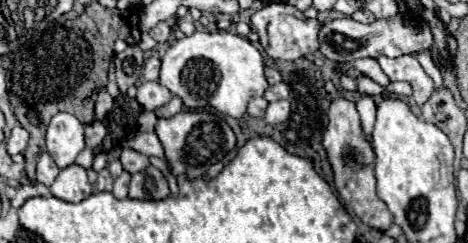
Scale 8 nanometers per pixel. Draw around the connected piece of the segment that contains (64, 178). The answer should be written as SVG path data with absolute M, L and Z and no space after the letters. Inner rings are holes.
M72 164L72 166L60 170L58 178L50 186L50 192L52 192L52 196L56 196L60 200L66 200L66 202L82 202L94 190L88 182L86 170L82 166Z

